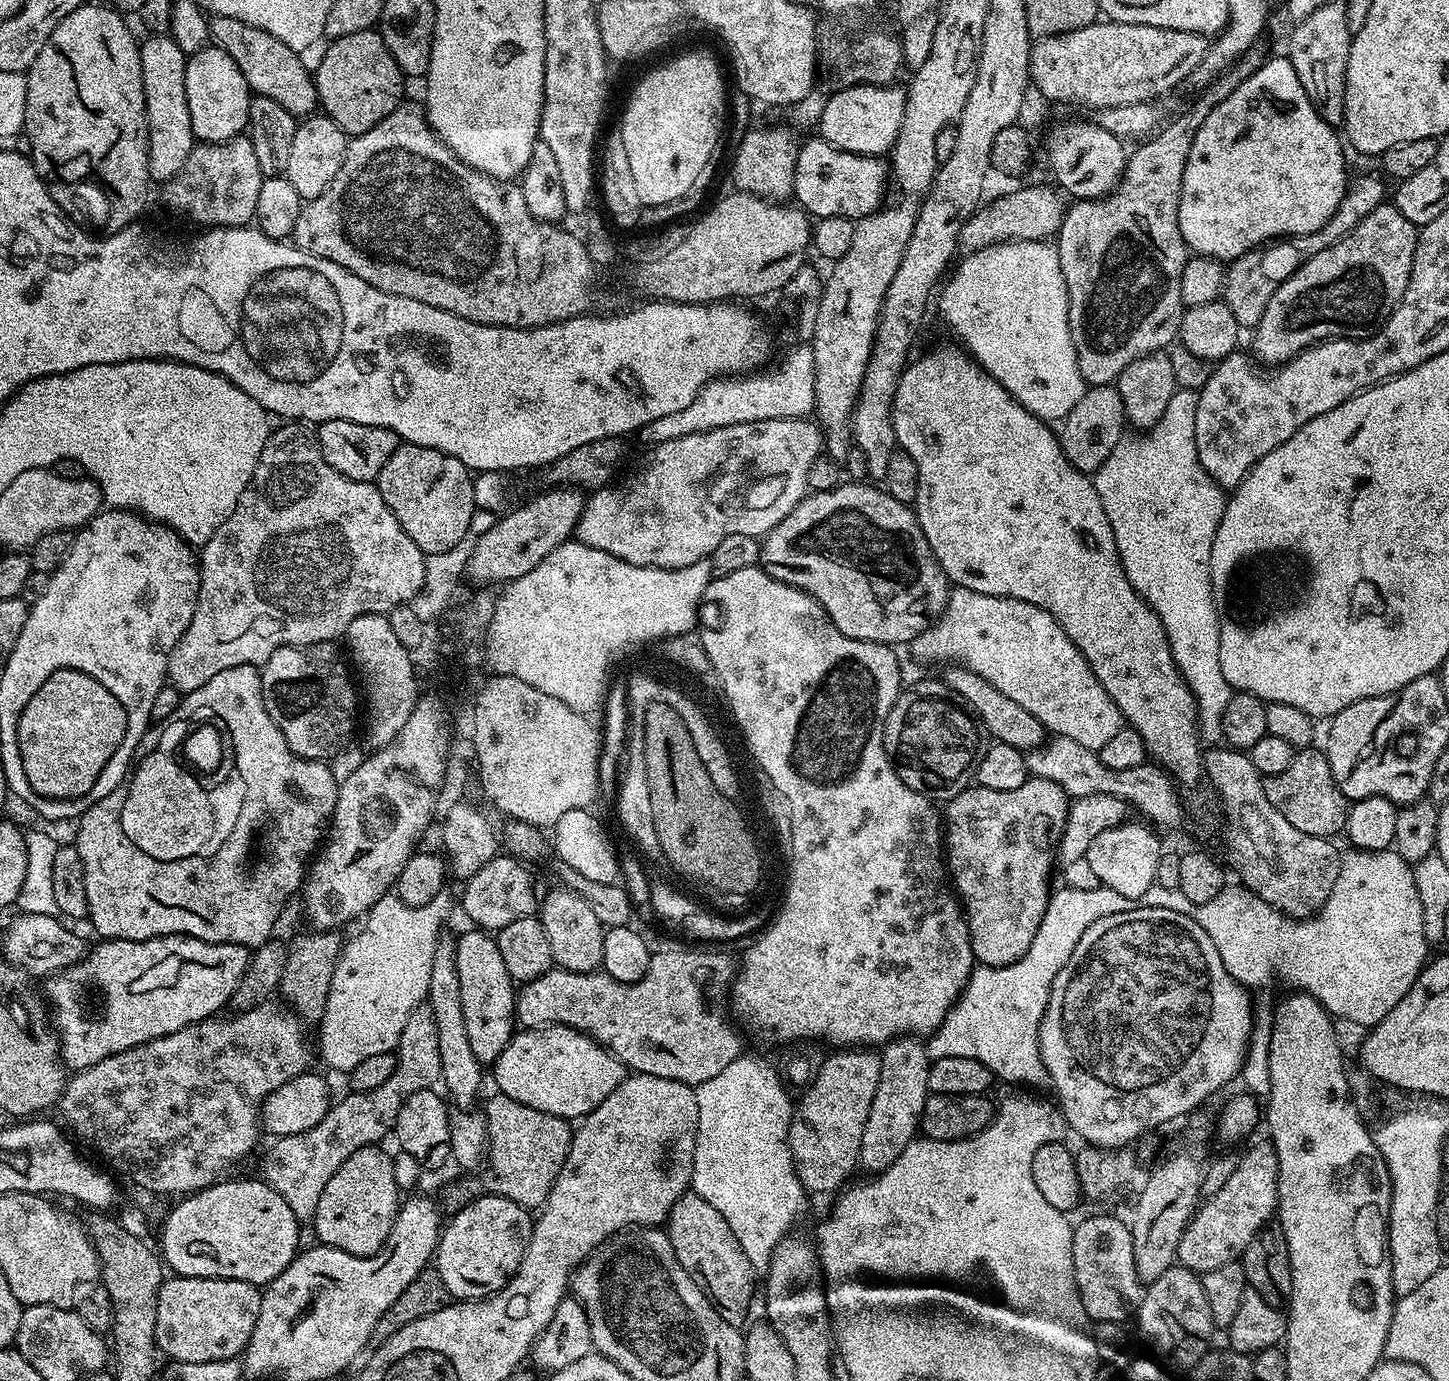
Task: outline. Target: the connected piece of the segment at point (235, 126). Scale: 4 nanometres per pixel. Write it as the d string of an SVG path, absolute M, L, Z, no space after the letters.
M209 46L191 53L186 62L186 106L190 106L190 126L193 137L202 144L221 144L241 135L248 127L248 107L253 93L248 87L238 62L226 54L226 50Z

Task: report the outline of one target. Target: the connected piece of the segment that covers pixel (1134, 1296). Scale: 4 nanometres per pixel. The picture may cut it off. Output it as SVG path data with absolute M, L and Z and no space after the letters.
M1088 1216L1072 1230L1074 1278L1089 1321L1124 1322L1140 1306L1142 1285L1134 1266L1132 1229L1116 1216Z

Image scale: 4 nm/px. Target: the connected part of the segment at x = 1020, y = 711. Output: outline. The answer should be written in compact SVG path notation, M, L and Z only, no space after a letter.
M959 666L945 667L943 672L942 679L945 686L960 695L960 699L976 713L976 717L984 725L984 729L993 741L1006 746L1014 746L1025 754L1045 743L1046 730L1042 726L1042 722L1038 722L1038 718L1034 718L1034 714L1030 714L1030 710L1018 706L1018 702L1006 698L1006 694L1002 694L1002 690L990 686L990 682L986 682L986 678L974 674L968 668Z

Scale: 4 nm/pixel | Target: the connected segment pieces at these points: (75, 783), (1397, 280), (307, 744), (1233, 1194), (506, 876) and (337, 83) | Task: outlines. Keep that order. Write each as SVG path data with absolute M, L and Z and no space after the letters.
M66 666L66 670L52 668L40 680L40 688L28 696L28 704L16 712L12 736L16 736L20 772L24 772L28 788L32 788L32 796L40 796L48 804L68 804L68 808L76 808L82 814L99 801L92 792L96 792L100 776L108 772L108 764L116 760L116 752L120 752L120 744L128 736L128 708L92 672L71 666Z
M1385 202L1366 214L1350 231L1343 233L1340 239L1325 243L1321 252L1314 253L1309 260L1307 257L1300 268L1290 274L1290 278L1271 289L1266 310L1251 333L1251 355L1261 365L1282 366L1287 360L1293 360L1299 352L1313 348L1324 340L1359 340L1372 335L1396 309L1402 294L1406 294L1417 235L1417 225L1412 224L1410 218L1405 218L1395 203Z
M325 642L310 644L303 648L279 648L274 650L274 654L270 654L270 658L262 665L260 681L266 710L270 718L274 718L278 730L282 730L282 738L286 738L290 750L303 760L328 762L353 739L351 736L352 727L356 724L358 688L350 675L350 668L345 657L342 652L342 657L340 657L336 646L335 643Z
M1271 1143L1256 1144L1248 1153L1243 1153L1238 1170L1218 1194L1207 1197L1196 1209L1196 1215L1186 1226L1182 1242L1178 1242L1176 1259L1183 1268L1203 1274L1226 1266L1226 1262L1240 1260L1246 1246L1273 1219L1278 1198L1278 1158Z
M497 854L472 877L463 881L464 893L460 896L460 904L464 907L465 914L476 923L473 925L477 929L495 934L506 926L510 926L510 922L518 922L518 918L537 915L536 884L523 866L525 867L517 857L511 854Z
M379 31L337 36L329 44L332 45L325 50L320 65L314 68L319 107L323 115L329 116L349 137L361 136L378 126L378 122L405 99L406 77L390 50L386 50Z

